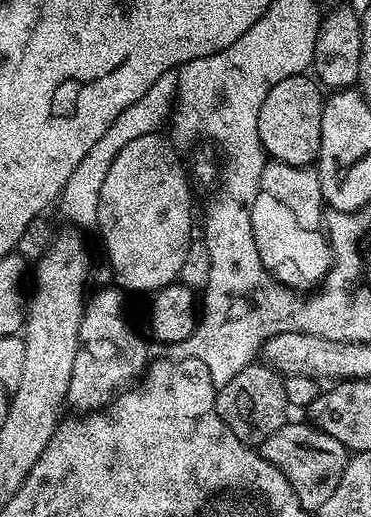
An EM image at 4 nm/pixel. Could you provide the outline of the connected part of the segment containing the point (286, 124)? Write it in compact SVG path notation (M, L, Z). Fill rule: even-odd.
M308 73L287 76L287 80L279 80L279 84L275 84L271 92L267 92L263 108L259 108L259 140L266 155L275 162L312 167L316 163L321 147L324 107L322 87Z

